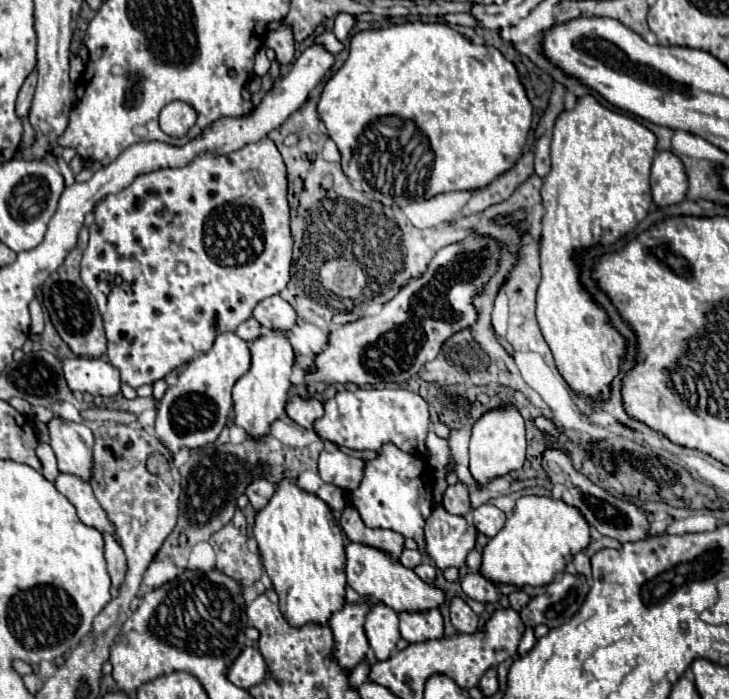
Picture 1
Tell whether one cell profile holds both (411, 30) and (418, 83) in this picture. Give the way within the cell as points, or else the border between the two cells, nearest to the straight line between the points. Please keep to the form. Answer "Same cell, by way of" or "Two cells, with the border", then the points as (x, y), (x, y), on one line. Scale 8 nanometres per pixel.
Same cell, by way of (425, 79)

